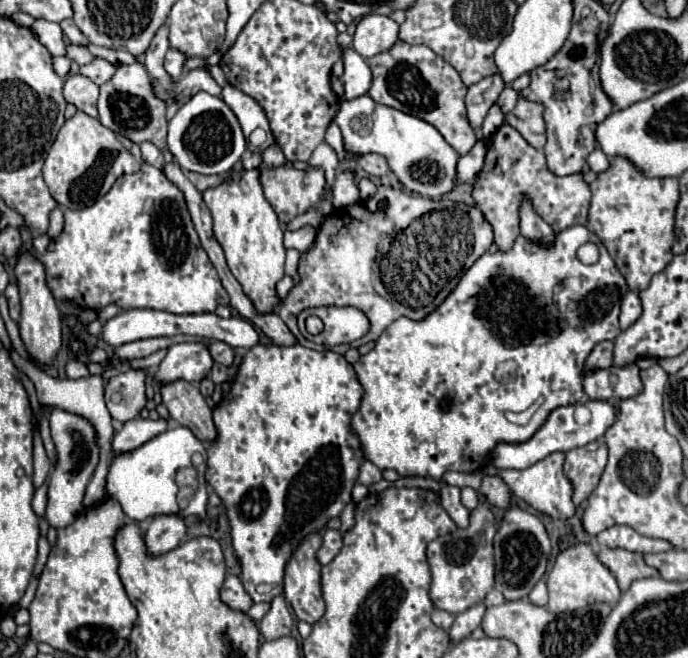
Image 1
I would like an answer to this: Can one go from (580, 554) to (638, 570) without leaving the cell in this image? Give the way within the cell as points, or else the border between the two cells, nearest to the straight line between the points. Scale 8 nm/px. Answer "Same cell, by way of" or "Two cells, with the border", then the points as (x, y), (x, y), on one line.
Two cells, with the border (597, 549), (596, 554), (599, 561), (615, 576), (622, 592)

